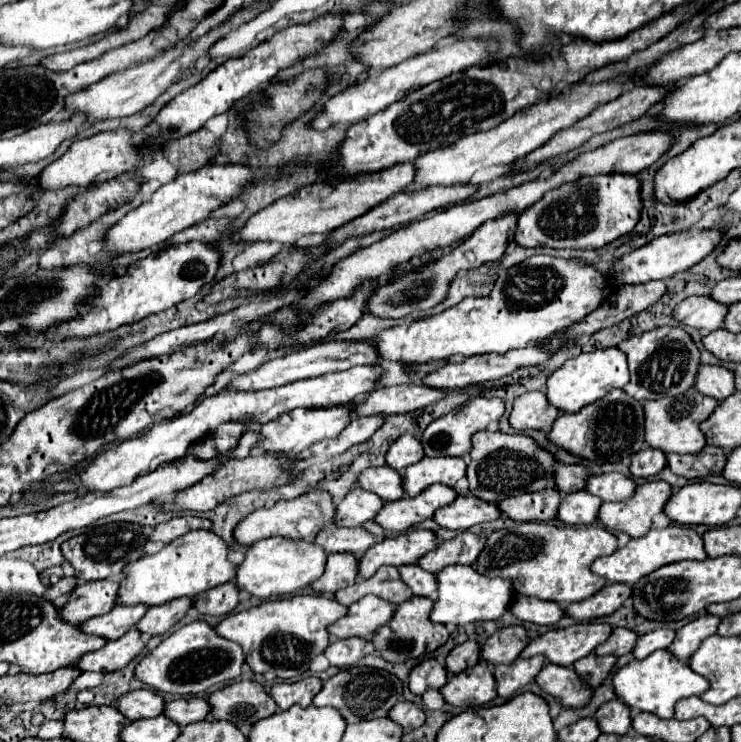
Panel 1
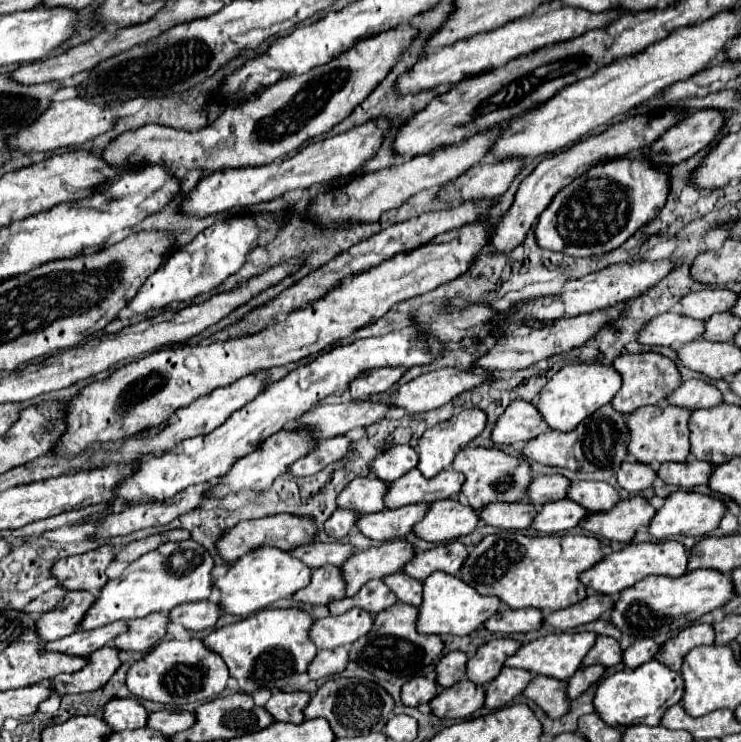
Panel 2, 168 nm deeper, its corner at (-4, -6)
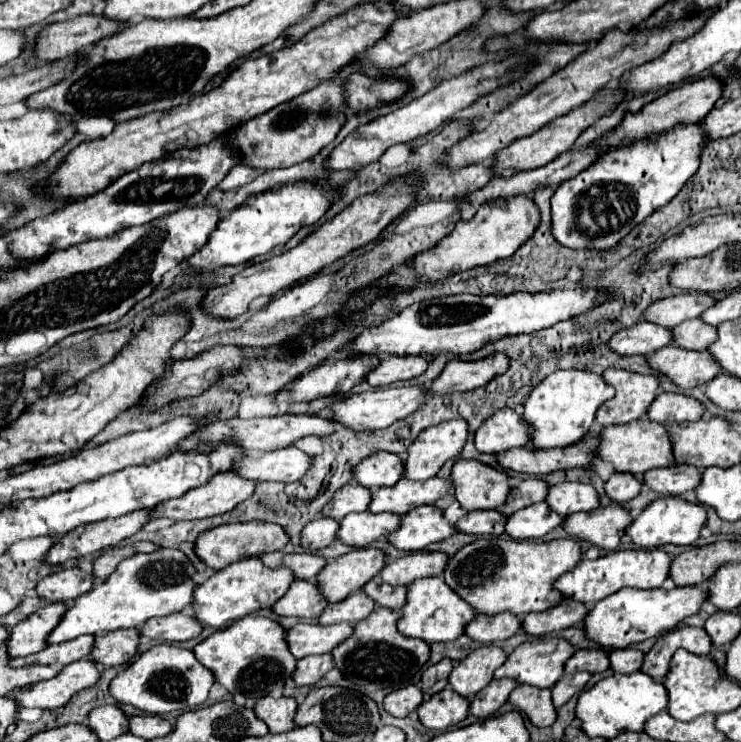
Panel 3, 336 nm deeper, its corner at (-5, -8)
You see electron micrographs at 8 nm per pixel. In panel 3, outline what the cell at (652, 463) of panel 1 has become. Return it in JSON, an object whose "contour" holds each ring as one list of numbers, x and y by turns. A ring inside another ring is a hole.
{"contour":[[613,473,611,479,605,483,605,493,617,503,627,503,629,499,639,495,641,487,643,487,643,483,635,475]]}

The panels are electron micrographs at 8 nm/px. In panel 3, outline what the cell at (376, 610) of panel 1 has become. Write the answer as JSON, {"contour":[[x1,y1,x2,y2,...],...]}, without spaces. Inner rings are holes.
{"contour":[[297,623,287,631,287,643,291,653,297,659,303,659,307,655,331,653,333,647,337,647,337,643,343,643,349,635,353,635,351,623]]}

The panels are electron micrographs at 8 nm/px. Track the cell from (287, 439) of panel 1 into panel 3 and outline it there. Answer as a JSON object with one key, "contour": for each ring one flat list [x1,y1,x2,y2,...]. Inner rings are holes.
{"contour":[[229,471,229,473,217,473,207,485,195,487,195,489,187,491,183,497,159,503,155,507,155,511,153,511,153,519,155,517,171,517,171,519,181,519,183,521,183,519,203,519,203,517,221,515,221,513,231,511,233,507,237,507,245,499,249,499,249,495,253,495,255,487,257,487,257,481,241,479,241,475,233,475,233,471]]}

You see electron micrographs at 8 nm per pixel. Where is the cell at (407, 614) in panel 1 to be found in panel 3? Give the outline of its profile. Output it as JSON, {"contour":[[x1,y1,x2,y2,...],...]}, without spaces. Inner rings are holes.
{"contour":[[379,607,367,619,359,621,355,625,355,633,333,649,335,667,339,667,345,675,365,677,379,687,381,683,401,683,401,679,409,681,413,673,425,667,431,649,419,639,409,639,401,635,397,631,397,619,401,619,401,613,389,611,387,607]]}

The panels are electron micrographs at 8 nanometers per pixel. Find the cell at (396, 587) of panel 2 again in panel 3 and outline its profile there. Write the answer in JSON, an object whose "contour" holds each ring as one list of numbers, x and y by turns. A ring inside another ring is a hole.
{"contour":[[379,575,373,577,363,591,381,607,389,607,393,611,401,611,401,607,405,605,405,591,407,587,393,587,389,583,385,583]]}

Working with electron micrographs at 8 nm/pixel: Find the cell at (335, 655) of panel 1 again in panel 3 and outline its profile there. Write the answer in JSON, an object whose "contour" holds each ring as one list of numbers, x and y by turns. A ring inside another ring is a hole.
{"contour":[[325,653,325,655,313,655,313,657,305,657,297,661,297,669,293,673,293,681,297,685,315,685,317,681,321,681,321,677,333,669,333,655]]}

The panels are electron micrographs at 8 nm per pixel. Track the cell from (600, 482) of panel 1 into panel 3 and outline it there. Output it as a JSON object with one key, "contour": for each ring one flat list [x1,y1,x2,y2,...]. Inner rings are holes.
{"contour":[[559,483,549,487,547,503,559,515,571,515,579,511,593,511,599,507,599,495,593,485,585,483]]}

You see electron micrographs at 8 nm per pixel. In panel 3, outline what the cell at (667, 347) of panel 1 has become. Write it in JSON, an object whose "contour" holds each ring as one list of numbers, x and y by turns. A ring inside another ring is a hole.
{"contour":[[609,367,603,373,603,379,609,385,613,385,617,393,613,399,605,401,597,411,595,421,601,427,621,425,645,417,661,385,657,375,641,375,635,371,621,371,615,367]]}

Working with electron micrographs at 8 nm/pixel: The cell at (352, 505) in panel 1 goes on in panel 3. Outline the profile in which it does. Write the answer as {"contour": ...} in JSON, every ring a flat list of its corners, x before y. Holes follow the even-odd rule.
{"contour":[[319,517,319,519,311,521,309,525,305,525,305,531,301,533,301,543,305,547,311,547,311,549,327,547,327,545,331,545,335,541,337,527,339,527,339,521]]}

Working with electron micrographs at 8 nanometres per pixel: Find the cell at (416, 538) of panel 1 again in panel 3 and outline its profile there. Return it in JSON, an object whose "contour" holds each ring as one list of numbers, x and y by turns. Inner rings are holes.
{"contour":[[353,549,347,555,333,559,317,577,317,583,329,603,337,603,359,591,369,579,381,573,387,555,381,549]]}

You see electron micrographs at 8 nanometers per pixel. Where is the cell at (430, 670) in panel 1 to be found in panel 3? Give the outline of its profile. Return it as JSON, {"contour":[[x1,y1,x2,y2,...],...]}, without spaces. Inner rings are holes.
{"contour":[[409,685,389,693,383,701,383,709,389,711,393,717,407,717,421,703,423,703,423,691,415,685]]}

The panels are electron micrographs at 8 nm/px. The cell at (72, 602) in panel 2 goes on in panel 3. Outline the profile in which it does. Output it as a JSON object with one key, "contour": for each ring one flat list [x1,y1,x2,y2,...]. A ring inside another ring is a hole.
{"contour":[[47,603,29,619,15,625,9,637,9,655,25,657,45,649,45,639,49,637,49,631,57,627,57,619,61,619,61,611,65,611,65,607,67,603]]}

